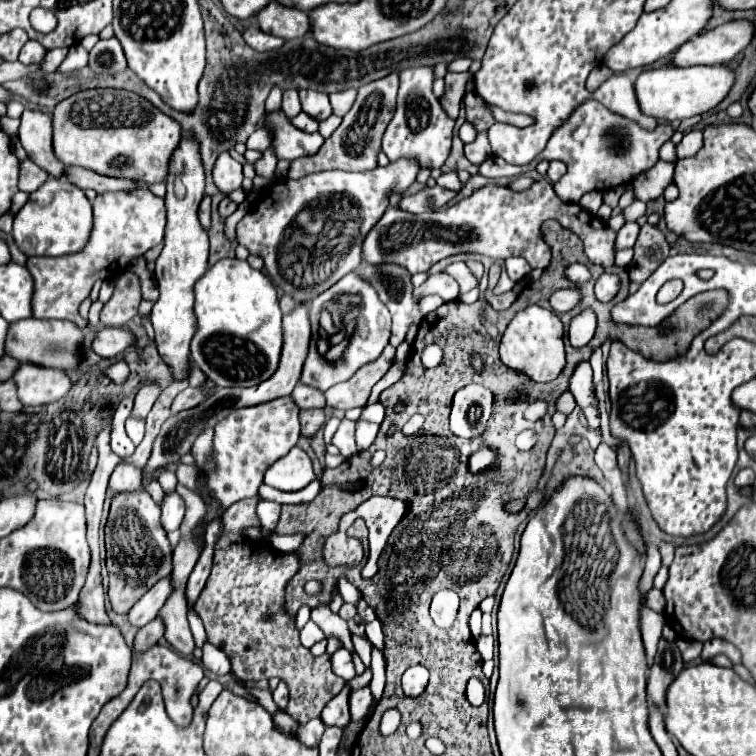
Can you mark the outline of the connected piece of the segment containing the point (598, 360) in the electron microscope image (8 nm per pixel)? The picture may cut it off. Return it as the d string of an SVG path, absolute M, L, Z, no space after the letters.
M600 348L594 350L590 364L592 364L592 370L594 370L594 384L598 384L602 380L602 350Z

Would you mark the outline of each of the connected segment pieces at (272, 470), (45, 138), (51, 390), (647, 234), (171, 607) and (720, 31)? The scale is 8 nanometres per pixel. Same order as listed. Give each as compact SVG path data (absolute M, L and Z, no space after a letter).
M292 448L284 458L274 462L264 476L264 484L282 492L298 492L312 480L316 480L312 462L300 448Z
M24 110L18 138L34 164L54 178L62 178L66 174L66 166L54 156L52 150L52 118L48 114Z
M20 364L12 378L18 388L18 400L24 406L50 404L62 398L72 386L70 378L62 370L34 364Z
M644 224L640 228L638 242L634 244L634 260L628 268L632 282L644 282L670 254L670 244L666 242L666 236L662 230L658 230L652 224Z
M178 584L172 590L172 594L168 596L168 600L158 616L166 622L164 638L168 640L168 644L176 652L190 656L194 652L196 644L194 644L186 614L188 614L188 610L186 610L186 598L184 598L184 584Z
M746 20L728 22L708 32L696 34L688 42L684 42L672 54L668 64L676 68L698 64L728 64L738 52L746 48L746 42L750 42L750 26L746 26Z

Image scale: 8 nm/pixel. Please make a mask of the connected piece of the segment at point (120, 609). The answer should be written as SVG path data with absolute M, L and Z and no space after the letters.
M146 490L118 492L112 496L104 534L110 604L116 614L126 614L158 580L172 574L172 546L160 522L160 506Z

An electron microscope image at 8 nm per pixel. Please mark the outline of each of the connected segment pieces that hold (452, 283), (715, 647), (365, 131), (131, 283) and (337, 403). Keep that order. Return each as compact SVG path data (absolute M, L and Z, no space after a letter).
M432 274L426 284L414 290L414 296L428 296L428 294L440 294L444 302L452 302L458 298L460 288L458 282L448 274Z
M714 638L704 642L704 650L702 650L702 660L710 660L718 654L726 654L734 664L740 664L740 650L736 650L730 642L722 640L722 638Z
M392 72L382 80L376 80L376 82L370 82L366 86L358 88L356 102L350 108L350 112L344 116L338 130L334 130L334 134L330 138L326 138L326 142L322 144L322 150L318 150L318 154L314 154L310 158L294 160L290 166L288 178L298 180L308 174L324 172L324 170L348 170L348 172L374 170L378 166L376 156L382 150L380 148L382 134L394 116L396 92L398 92L398 72Z
M128 272L122 274L122 278L116 282L112 298L104 304L100 312L100 322L104 326L124 326L138 314L140 300L142 294L138 278L134 278L134 274Z
M388 344L384 348L384 352L370 364L362 366L354 378L350 378L348 382L340 382L338 386L332 386L324 396L328 406L332 408L340 408L340 410L350 410L356 406L366 406L368 396L372 392L372 386L388 372L388 368L394 362L394 354L396 348L392 344Z

